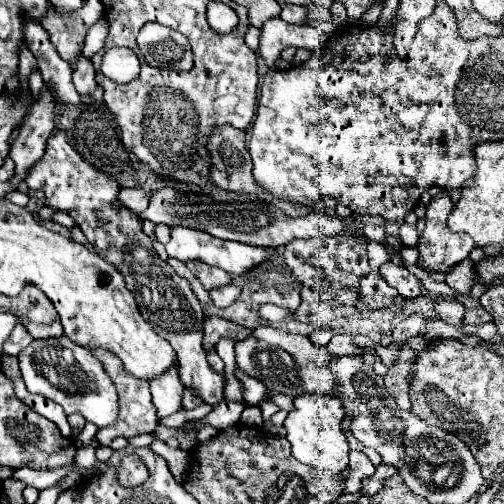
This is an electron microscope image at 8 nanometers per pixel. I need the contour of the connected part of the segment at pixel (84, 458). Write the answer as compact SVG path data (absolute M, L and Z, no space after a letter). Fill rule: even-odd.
M95 439L92 445L77 450L75 458L76 466L78 468L90 468L93 467L96 462L95 450L99 446L99 441Z

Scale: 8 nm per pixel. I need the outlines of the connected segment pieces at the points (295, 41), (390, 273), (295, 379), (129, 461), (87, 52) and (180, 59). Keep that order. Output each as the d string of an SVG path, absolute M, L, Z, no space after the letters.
M272 18L262 26L262 34L260 34L260 48L258 54L262 56L264 64L270 70L278 68L278 60L280 60L280 52L288 46L296 46L296 48L308 48L308 50L316 50L318 42L320 48L326 46L328 42L328 34L324 34L320 28L314 26L294 26L288 24L280 18Z
M386 262L384 264L384 280L398 290L398 294L406 300L412 300L412 298L418 298L422 294L422 288L420 288L420 282L416 280L414 274L410 274L404 266L396 266L392 262Z
M270 326L256 328L250 338L236 344L236 364L240 370L264 382L270 392L288 394L292 398L304 392L312 392L316 396L336 396L336 376L328 368L332 360L336 360L336 354L330 354L326 348L314 346L308 336L288 334Z
M134 452L126 454L118 466L118 484L124 488L132 488L136 484L142 484L144 480L148 480L148 468L144 468L144 462L140 460L140 456L136 456Z
M100 18L88 32L86 36L86 48L84 48L84 56L90 58L104 48L104 42L106 42L106 36L108 36L108 20L106 18Z
M148 22L138 34L140 58L152 68L188 72L192 68L192 50L188 38L172 28Z

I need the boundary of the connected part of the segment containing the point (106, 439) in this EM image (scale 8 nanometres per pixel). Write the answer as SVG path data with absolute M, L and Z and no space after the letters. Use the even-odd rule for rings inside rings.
M92 350L94 358L100 360L100 364L104 366L104 370L108 372L108 376L112 376L112 382L116 384L118 396L120 396L120 416L116 420L116 424L112 424L110 428L100 428L98 430L98 440L102 446L108 446L116 436L132 438L142 432L152 432L156 430L156 408L152 408L152 398L150 398L150 390L148 390L148 382L146 380L136 380L132 376L128 376L128 372L124 372L124 368L120 368L120 360L116 360L116 356L112 356L112 352L96 352Z

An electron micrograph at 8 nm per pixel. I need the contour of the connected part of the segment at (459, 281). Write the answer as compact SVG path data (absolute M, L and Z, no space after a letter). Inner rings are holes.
M466 258L462 264L458 264L454 270L446 274L446 284L456 292L470 292L474 282L476 282L476 268L470 258Z

